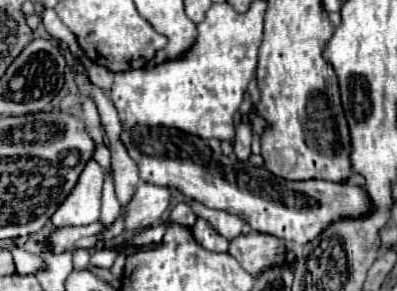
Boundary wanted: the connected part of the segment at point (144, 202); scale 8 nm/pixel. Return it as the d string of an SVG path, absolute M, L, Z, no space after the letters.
M140 183L130 203L124 207L124 229L142 231L154 225L170 205L170 189Z

